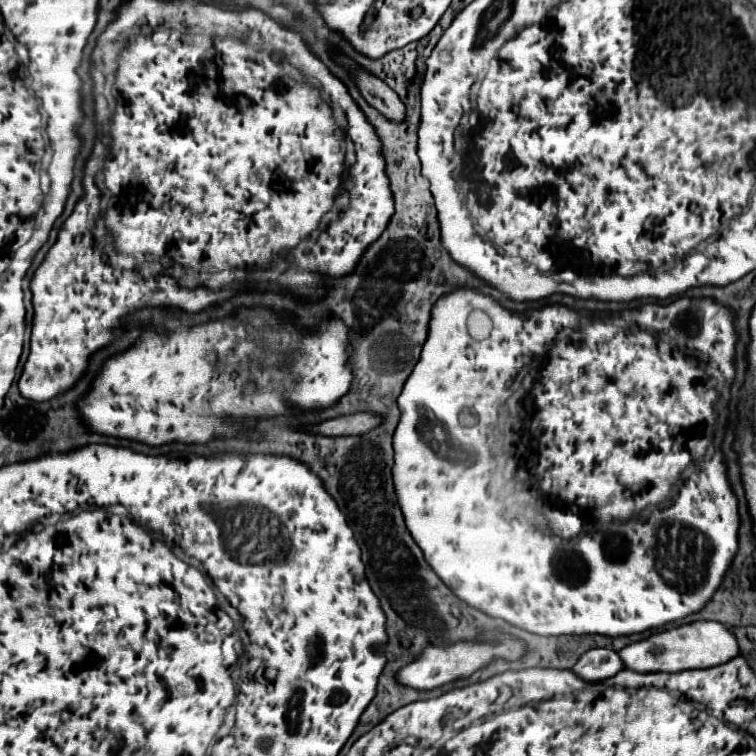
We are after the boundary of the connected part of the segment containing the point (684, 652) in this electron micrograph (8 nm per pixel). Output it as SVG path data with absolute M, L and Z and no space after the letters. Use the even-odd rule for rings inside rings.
M709 620L671 628L619 650L623 666L635 672L681 672L691 668L711 668L735 658L737 654L737 640L729 632L729 628L725 628L723 624L713 624Z

